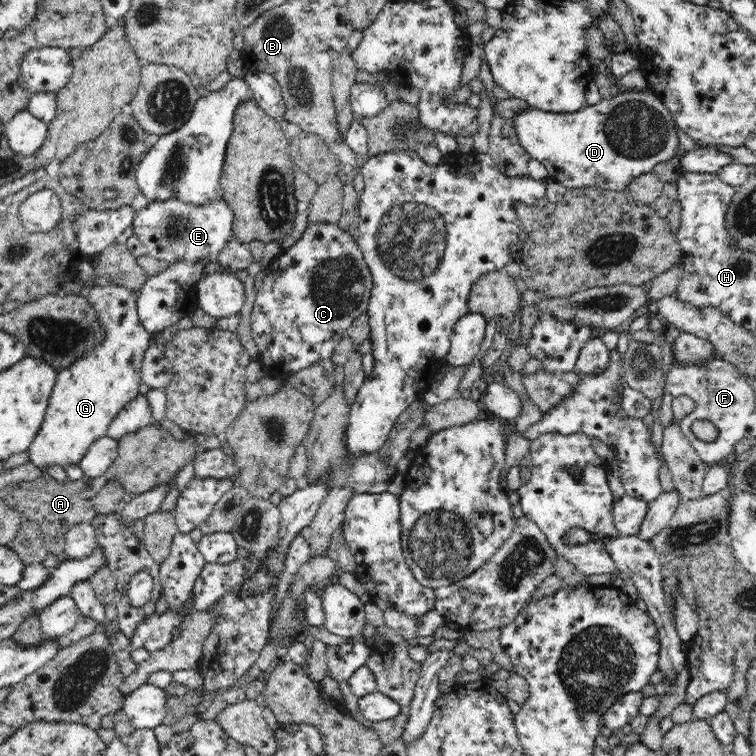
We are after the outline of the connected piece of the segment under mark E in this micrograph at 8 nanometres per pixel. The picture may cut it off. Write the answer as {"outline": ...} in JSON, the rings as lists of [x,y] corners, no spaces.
{"outline":[[[221,198],[210,204],[196,206],[179,200],[150,201],[142,210],[136,211],[133,220],[134,234],[147,249],[152,258],[165,263],[195,263],[200,257],[215,262],[218,253],[235,240],[232,228],[233,212]]]}

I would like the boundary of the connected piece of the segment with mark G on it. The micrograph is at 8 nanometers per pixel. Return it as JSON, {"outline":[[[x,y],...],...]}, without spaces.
{"outline":[[[112,283],[108,286],[92,287],[84,295],[95,310],[97,321],[103,328],[104,336],[102,342],[93,346],[92,350],[86,351],[70,366],[57,373],[57,380],[51,392],[44,422],[42,422],[40,432],[36,434],[36,438],[28,450],[28,462],[30,461],[34,466],[41,468],[42,473],[47,472],[47,468],[54,465],[66,468],[69,464],[79,464],[90,445],[100,437],[107,436],[110,423],[124,406],[134,400],[140,392],[139,388],[143,382],[141,380],[141,368],[144,352],[153,343],[153,335],[142,326],[137,313],[138,290]]]}

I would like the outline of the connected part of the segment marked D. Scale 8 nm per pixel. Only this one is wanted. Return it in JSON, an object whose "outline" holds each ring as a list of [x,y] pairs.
{"outline":[[[617,89],[612,98],[603,99],[572,114],[543,112],[528,107],[512,120],[519,146],[531,159],[542,162],[549,169],[549,181],[563,184],[569,189],[596,187],[624,191],[634,178],[650,174],[657,164],[678,157],[677,146],[680,144],[675,130],[676,122],[652,91]]]}

